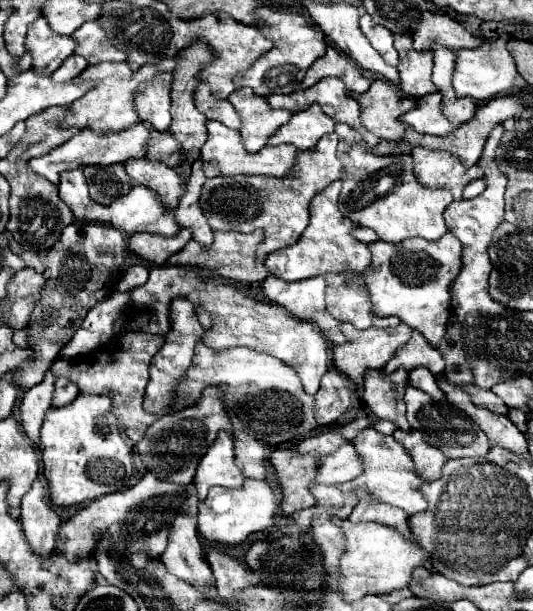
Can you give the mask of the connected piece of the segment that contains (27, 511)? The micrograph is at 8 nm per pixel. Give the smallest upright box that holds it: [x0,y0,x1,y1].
[21,479,61,557]

